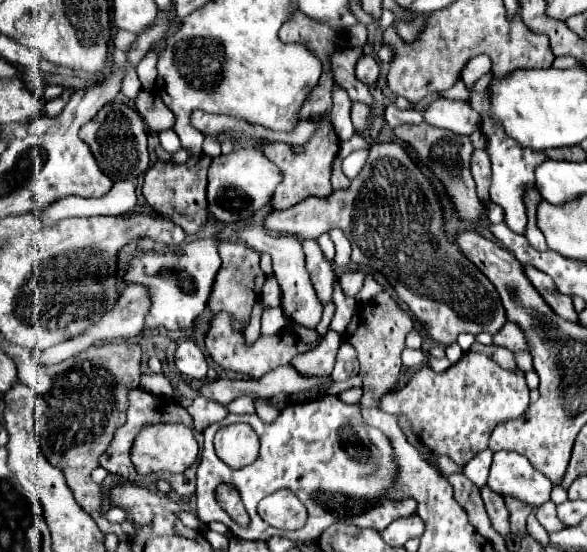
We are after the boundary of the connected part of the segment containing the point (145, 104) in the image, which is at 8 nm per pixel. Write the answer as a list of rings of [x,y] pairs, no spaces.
[[[141,90],[139,96],[135,98],[135,108],[141,114],[141,118],[145,120],[147,128],[151,132],[161,132],[161,130],[169,130],[173,128],[173,114],[171,110],[161,102],[161,98],[157,94],[151,94],[147,90]]]

